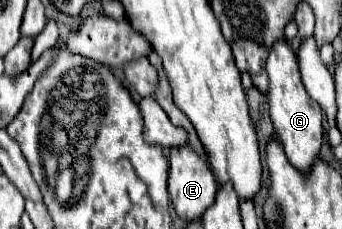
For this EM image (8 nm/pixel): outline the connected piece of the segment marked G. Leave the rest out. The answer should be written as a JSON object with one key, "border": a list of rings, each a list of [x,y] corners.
{"border":[[[277,41],[273,45],[265,67],[269,73],[269,93],[267,93],[269,115],[275,125],[277,139],[283,145],[291,165],[301,173],[305,173],[305,171],[309,173],[313,161],[319,157],[319,149],[323,143],[323,109],[307,93],[307,89],[301,81],[297,57],[293,55],[293,51],[289,51],[287,41]]]}

